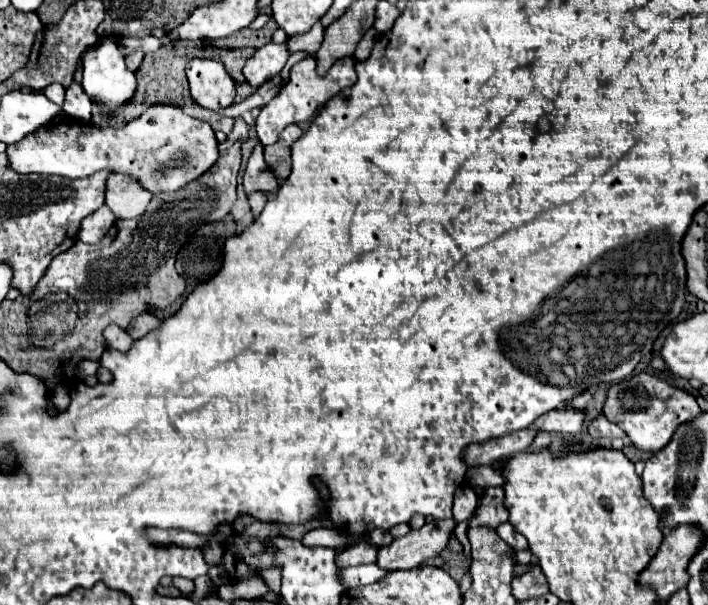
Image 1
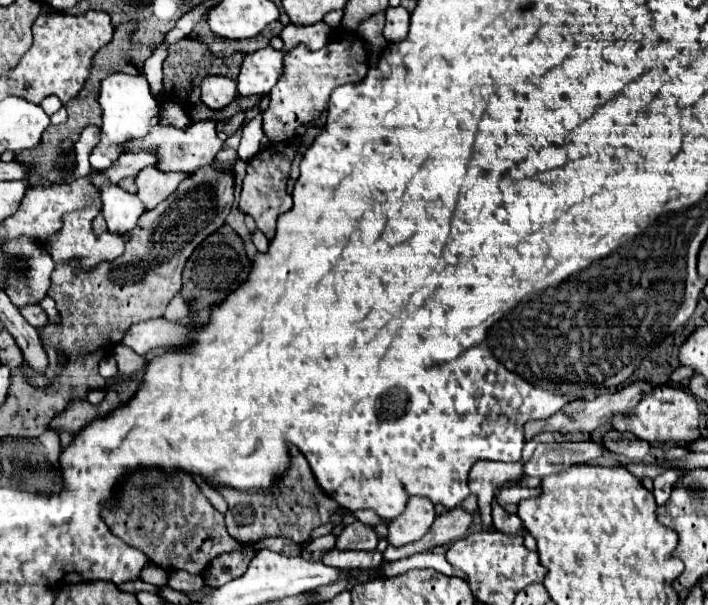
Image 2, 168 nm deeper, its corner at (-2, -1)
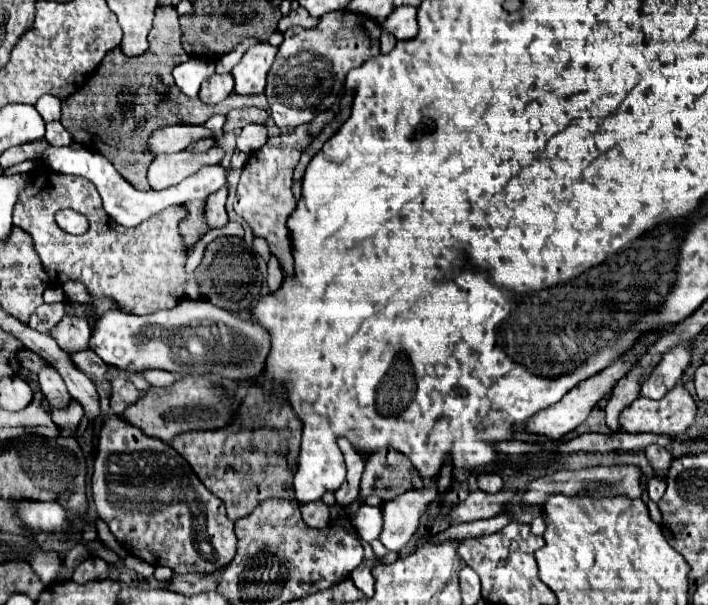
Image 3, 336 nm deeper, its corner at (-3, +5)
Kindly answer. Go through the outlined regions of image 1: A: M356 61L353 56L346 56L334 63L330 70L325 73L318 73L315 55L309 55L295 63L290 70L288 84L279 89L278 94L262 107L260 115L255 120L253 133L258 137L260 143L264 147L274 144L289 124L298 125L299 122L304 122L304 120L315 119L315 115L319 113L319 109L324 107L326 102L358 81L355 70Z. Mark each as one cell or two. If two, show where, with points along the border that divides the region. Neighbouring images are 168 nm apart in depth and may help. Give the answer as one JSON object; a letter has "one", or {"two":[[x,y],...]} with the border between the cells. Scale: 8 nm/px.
{"A":"one"}

